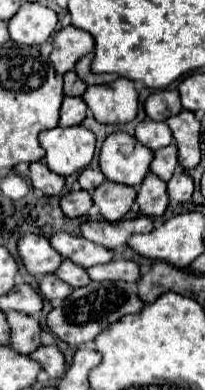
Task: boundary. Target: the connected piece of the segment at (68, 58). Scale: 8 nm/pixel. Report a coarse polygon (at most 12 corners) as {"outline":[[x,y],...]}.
{"outline":[[78,27],[54,35],[56,73],[72,71],[90,53],[94,39]]}

